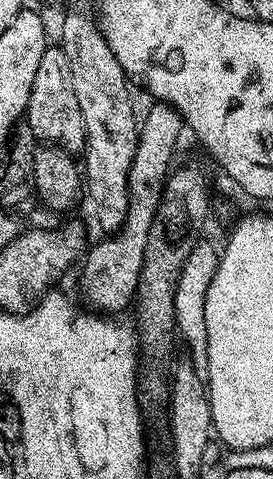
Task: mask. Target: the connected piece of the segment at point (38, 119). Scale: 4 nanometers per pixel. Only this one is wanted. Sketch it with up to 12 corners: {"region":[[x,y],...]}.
{"region":[[50,46],[30,92],[37,141],[83,153],[70,58]]}

